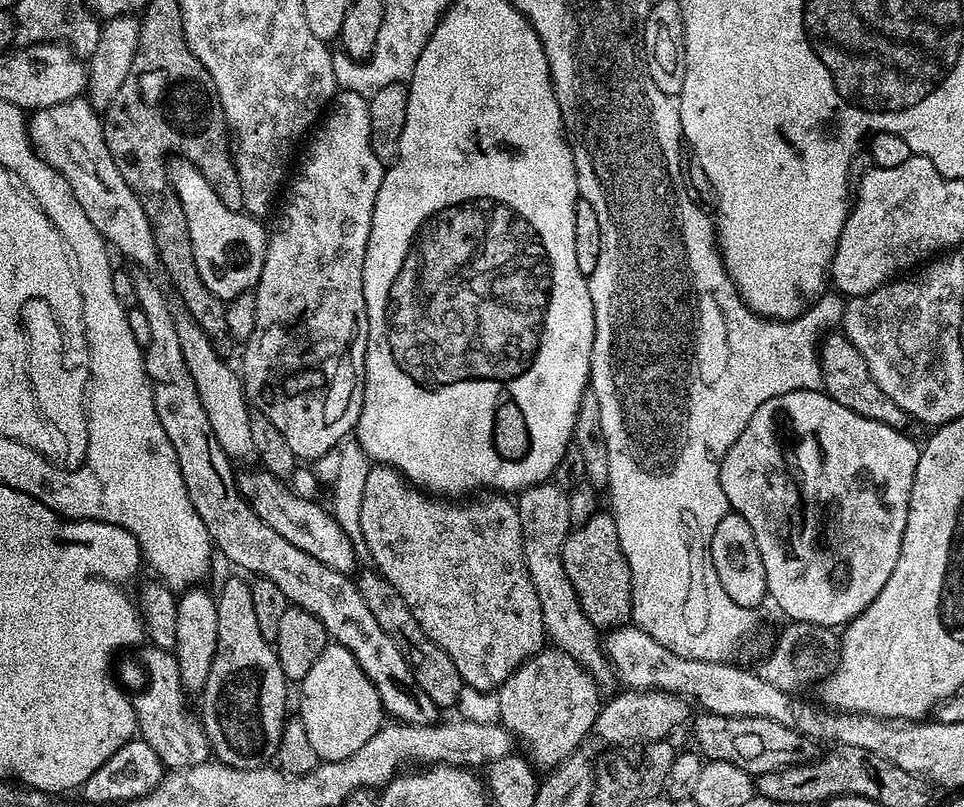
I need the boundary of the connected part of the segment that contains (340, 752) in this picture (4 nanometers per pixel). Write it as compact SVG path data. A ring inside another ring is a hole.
M328 643L318 662L314 662L310 674L299 681L298 688L298 715L306 726L314 754L318 754L321 761L350 759L355 752L362 750L362 746L366 746L366 742L370 742L370 738L374 738L376 731L385 723L386 713L378 698L378 690L374 690L374 682L366 678L362 666L358 666L358 658L354 658L346 646Z

